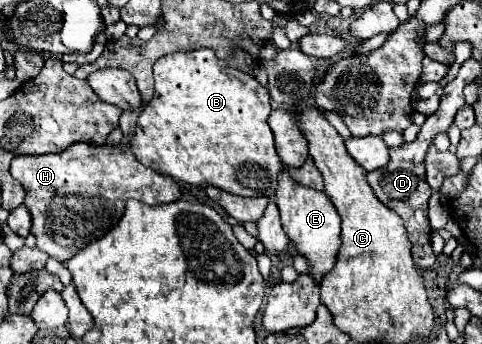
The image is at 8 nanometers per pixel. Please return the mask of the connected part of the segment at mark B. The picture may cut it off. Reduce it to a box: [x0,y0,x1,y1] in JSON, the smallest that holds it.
[133,48,283,198]

